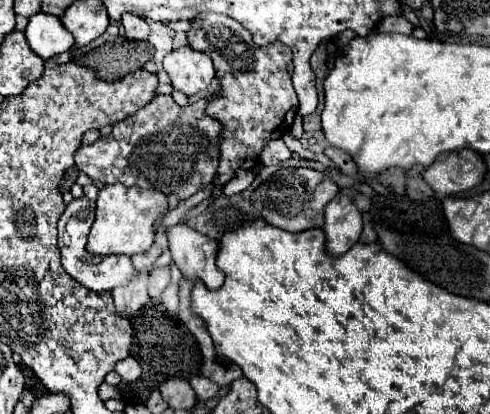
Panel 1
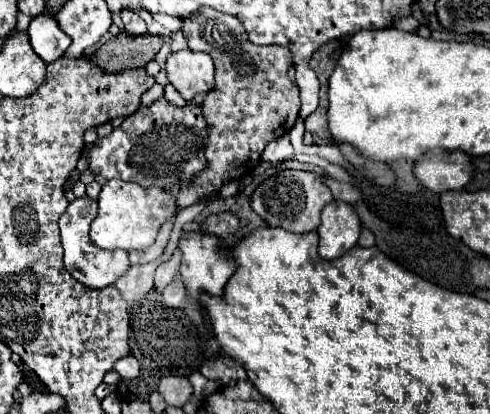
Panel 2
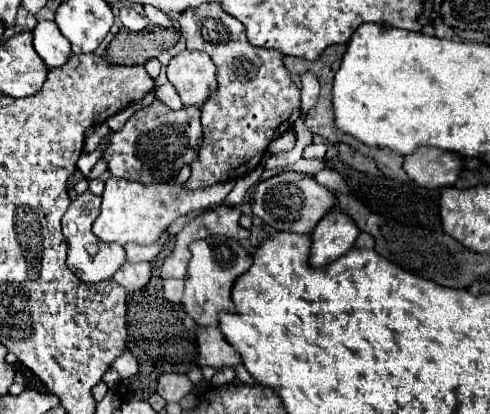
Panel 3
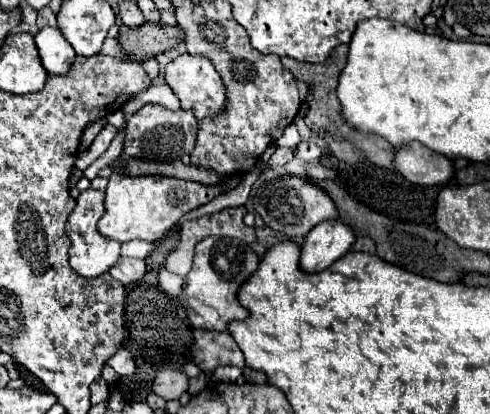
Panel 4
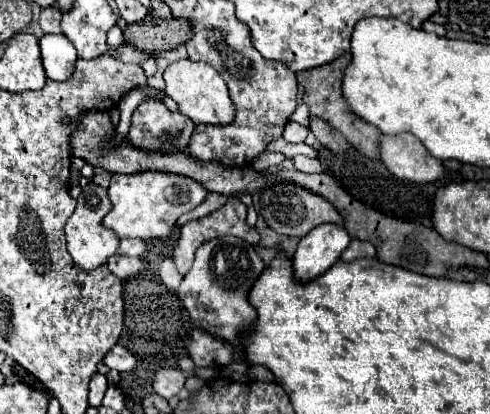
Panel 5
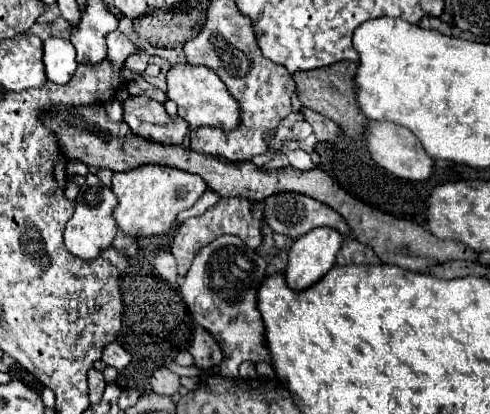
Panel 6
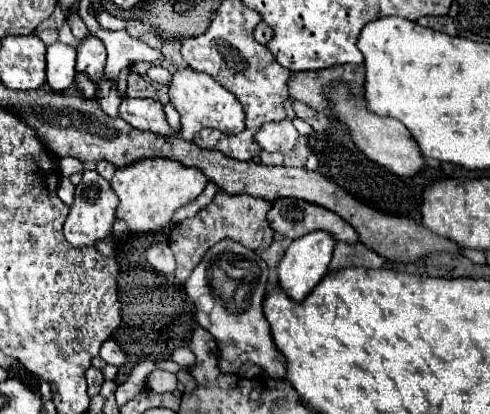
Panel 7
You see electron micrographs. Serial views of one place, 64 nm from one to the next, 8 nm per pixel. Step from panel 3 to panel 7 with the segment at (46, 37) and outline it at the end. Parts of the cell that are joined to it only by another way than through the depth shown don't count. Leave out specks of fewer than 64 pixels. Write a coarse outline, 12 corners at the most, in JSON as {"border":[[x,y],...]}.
{"border":[[54,42],[46,48],[46,82],[68,88],[76,72],[76,50]]}

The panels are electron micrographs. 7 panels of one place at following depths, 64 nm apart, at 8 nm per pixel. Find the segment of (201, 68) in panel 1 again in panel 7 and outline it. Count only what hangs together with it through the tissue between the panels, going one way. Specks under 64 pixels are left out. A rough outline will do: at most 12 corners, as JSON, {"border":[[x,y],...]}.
{"border":[[172,74],[170,102],[192,142],[202,128],[244,130],[244,110],[210,74]]}

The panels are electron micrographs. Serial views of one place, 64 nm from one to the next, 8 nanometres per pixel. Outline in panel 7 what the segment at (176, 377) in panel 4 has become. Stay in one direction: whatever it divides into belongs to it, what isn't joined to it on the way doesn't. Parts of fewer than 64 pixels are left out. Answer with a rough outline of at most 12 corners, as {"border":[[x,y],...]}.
{"border":[[166,370],[148,374],[148,386],[158,392],[174,392],[176,374]]}

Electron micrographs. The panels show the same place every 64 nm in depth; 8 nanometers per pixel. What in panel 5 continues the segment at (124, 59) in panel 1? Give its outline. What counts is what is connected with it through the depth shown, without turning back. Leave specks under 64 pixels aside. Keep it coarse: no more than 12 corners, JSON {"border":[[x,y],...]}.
{"border":[[144,18],[124,28],[126,44],[158,54],[190,40],[180,18]]}

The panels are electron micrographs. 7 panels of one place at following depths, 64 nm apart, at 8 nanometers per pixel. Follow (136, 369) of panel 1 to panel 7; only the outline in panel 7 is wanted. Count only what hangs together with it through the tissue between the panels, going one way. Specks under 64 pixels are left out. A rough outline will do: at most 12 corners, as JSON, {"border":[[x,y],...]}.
{"border":[[106,340],[100,348],[100,358],[106,364],[122,366],[124,352],[114,340]]}

